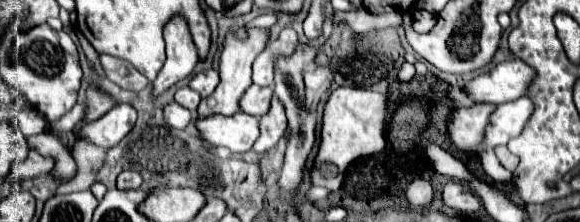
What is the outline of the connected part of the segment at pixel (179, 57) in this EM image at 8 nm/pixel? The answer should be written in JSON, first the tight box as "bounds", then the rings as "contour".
{"bounds":[153,18,199,98],"contour":[[[175,18],[165,26],[165,42],[167,42],[167,60],[161,72],[157,74],[157,80],[153,82],[153,98],[167,92],[179,80],[185,80],[199,60],[189,28],[181,18]]]}

